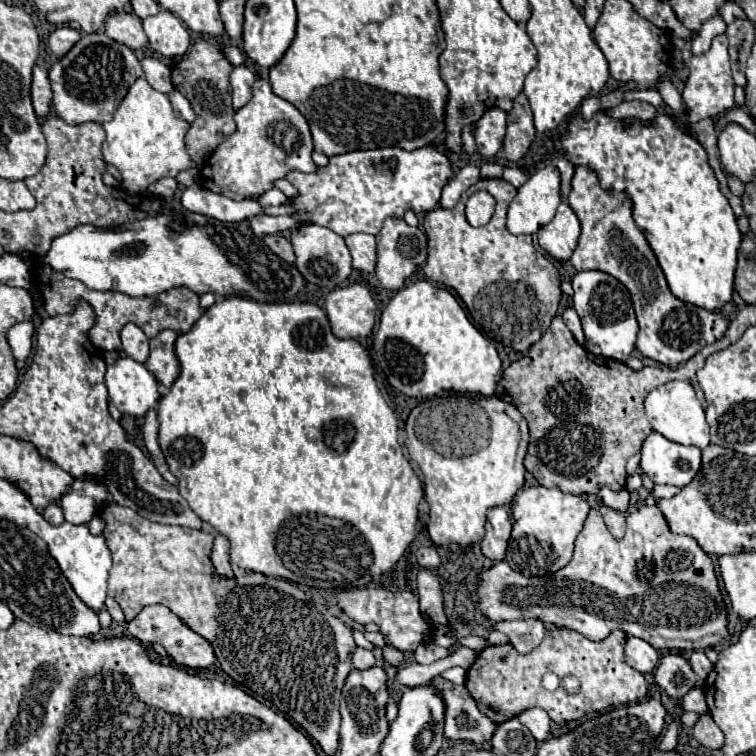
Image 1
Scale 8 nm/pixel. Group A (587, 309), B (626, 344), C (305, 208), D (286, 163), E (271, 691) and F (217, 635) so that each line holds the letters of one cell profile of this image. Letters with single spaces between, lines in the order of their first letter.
A B
C
D
E F

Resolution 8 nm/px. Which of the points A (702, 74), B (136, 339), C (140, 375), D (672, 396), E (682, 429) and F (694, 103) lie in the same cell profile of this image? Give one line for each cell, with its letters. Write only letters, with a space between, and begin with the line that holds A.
A F
B
C
D E

